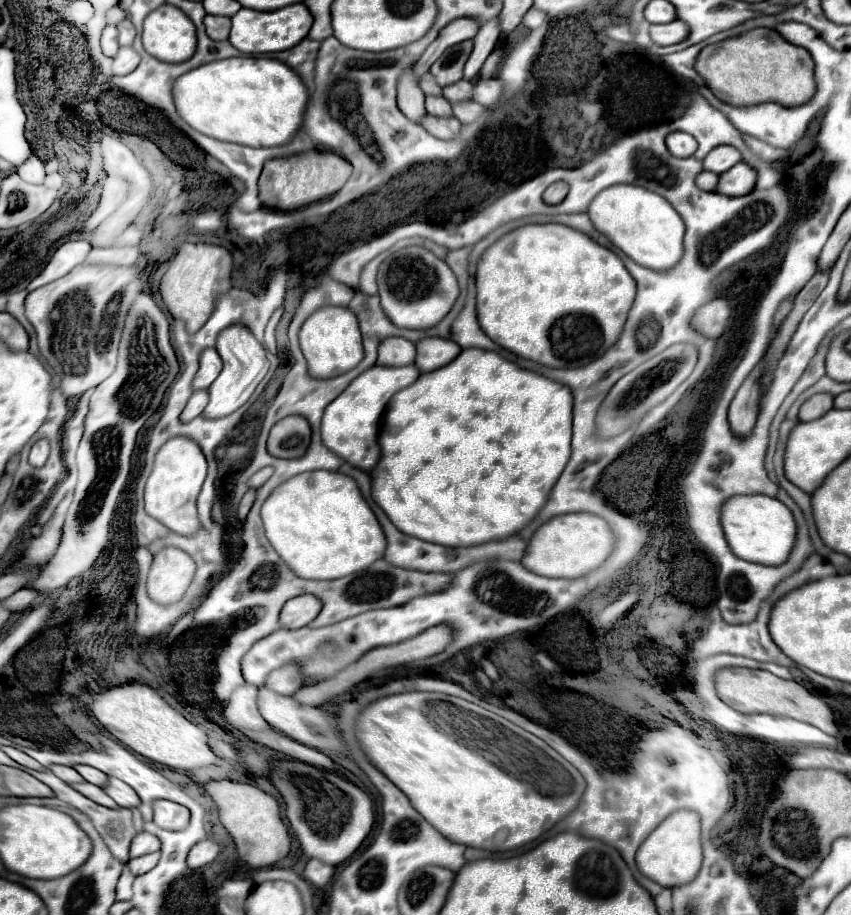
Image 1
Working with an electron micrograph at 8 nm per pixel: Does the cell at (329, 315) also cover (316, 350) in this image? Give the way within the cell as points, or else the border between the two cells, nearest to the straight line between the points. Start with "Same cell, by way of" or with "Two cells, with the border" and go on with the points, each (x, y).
Same cell, by way of (315, 332)

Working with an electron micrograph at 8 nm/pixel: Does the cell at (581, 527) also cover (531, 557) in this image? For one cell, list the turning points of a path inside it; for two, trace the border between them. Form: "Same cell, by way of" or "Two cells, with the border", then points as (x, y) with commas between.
Same cell, by way of (576, 536)

